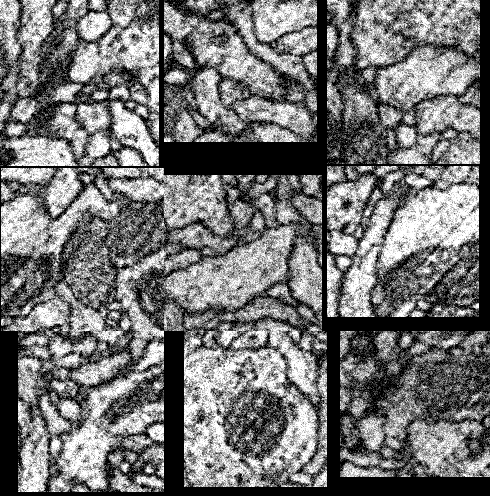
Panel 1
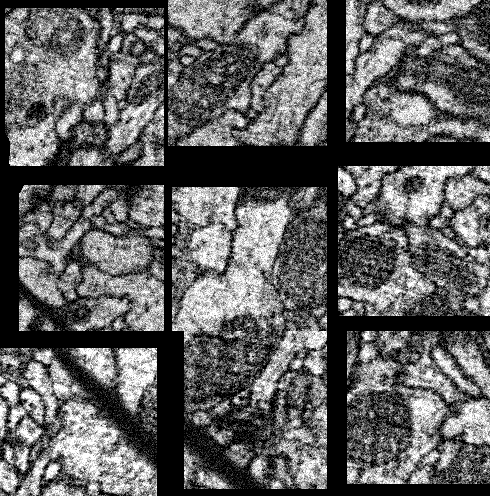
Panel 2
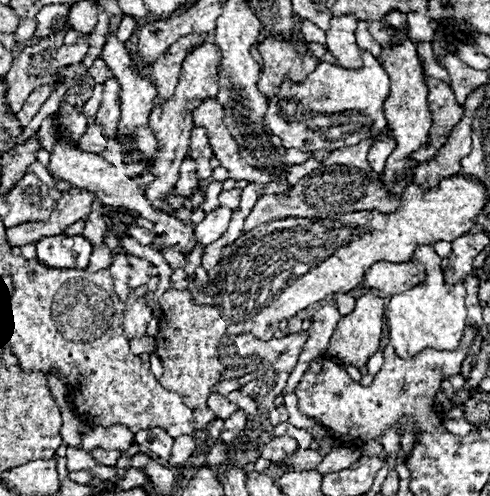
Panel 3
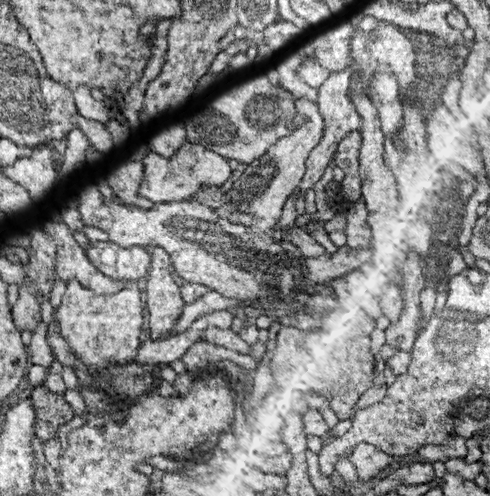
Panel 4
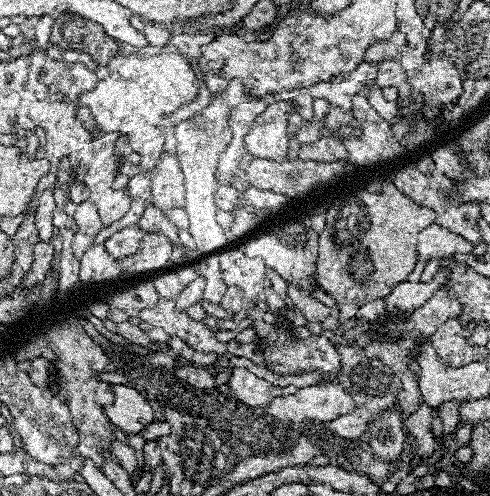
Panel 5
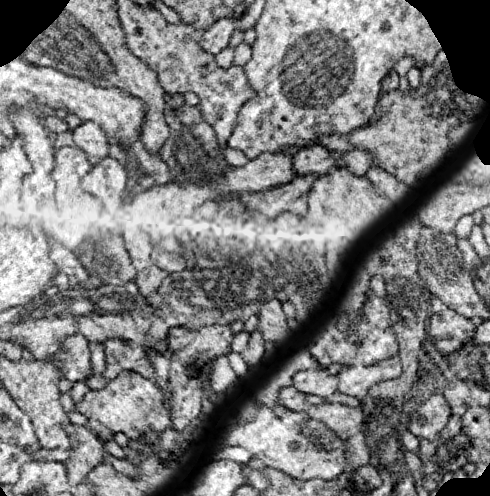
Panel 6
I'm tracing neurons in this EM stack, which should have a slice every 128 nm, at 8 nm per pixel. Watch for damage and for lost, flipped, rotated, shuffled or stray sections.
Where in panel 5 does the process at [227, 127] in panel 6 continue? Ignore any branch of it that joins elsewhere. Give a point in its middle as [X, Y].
[435, 81]

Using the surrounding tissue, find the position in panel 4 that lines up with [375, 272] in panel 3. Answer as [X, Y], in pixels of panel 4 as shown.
[156, 264]

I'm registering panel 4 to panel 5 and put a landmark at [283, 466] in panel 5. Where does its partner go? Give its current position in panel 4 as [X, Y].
[484, 145]

